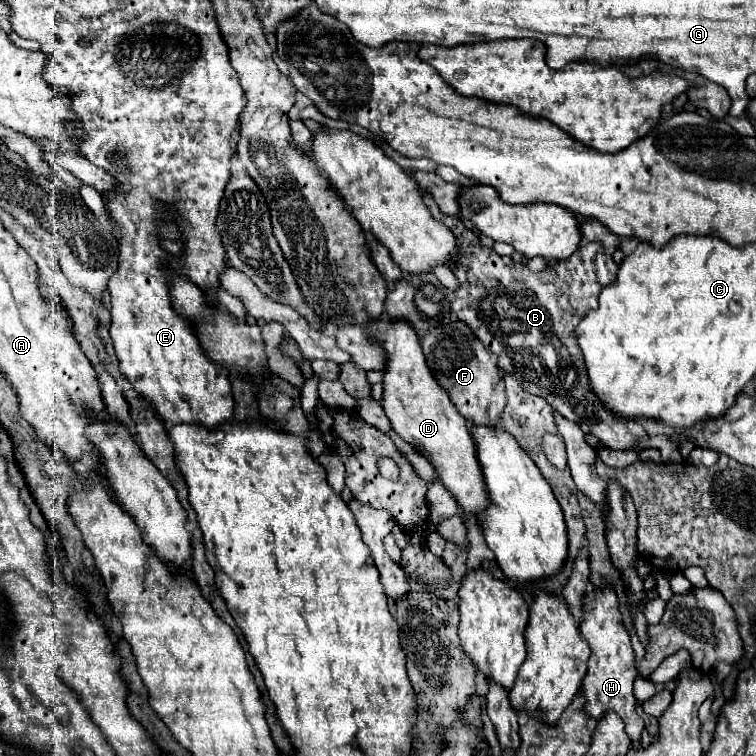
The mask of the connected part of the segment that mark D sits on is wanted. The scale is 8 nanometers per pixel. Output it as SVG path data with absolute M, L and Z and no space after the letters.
M379 319L369 325L371 333L381 331L379 341L385 347L389 359L383 377L383 409L391 421L393 431L413 445L435 469L437 479L457 501L457 515L461 519L477 519L481 511L489 507L489 491L483 479L481 465L477 461L477 445L469 431L467 419L459 415L445 391L433 379L417 335L407 323L385 323Z

